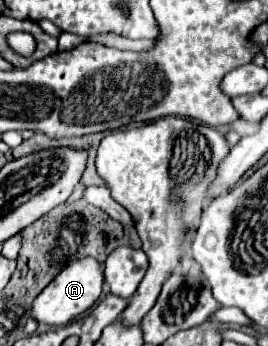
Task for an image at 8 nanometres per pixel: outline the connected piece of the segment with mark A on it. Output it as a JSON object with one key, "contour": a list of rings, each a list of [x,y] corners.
{"contour":[[[79,258],[67,264],[65,270],[59,272],[59,276],[55,276],[55,280],[51,280],[49,286],[43,288],[43,292],[35,298],[33,318],[39,320],[41,324],[51,324],[51,326],[69,324],[97,302],[101,290],[103,290],[103,268],[97,262],[97,258]]]}

